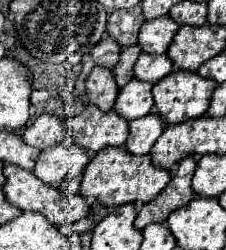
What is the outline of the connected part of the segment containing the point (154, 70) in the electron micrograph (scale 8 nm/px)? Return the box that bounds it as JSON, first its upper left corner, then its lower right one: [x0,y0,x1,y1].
[133,53,173,83]

